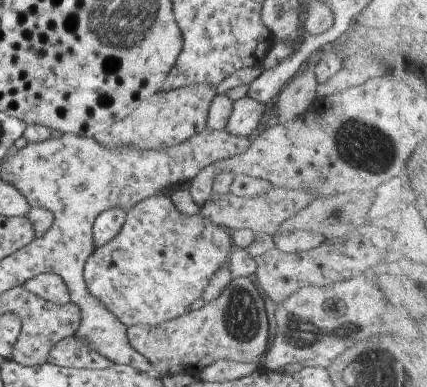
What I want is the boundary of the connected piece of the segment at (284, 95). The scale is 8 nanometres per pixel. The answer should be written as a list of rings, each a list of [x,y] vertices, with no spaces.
[[[312,63],[303,65],[276,95],[277,124],[290,125],[299,114],[312,106],[317,84],[313,67]]]

